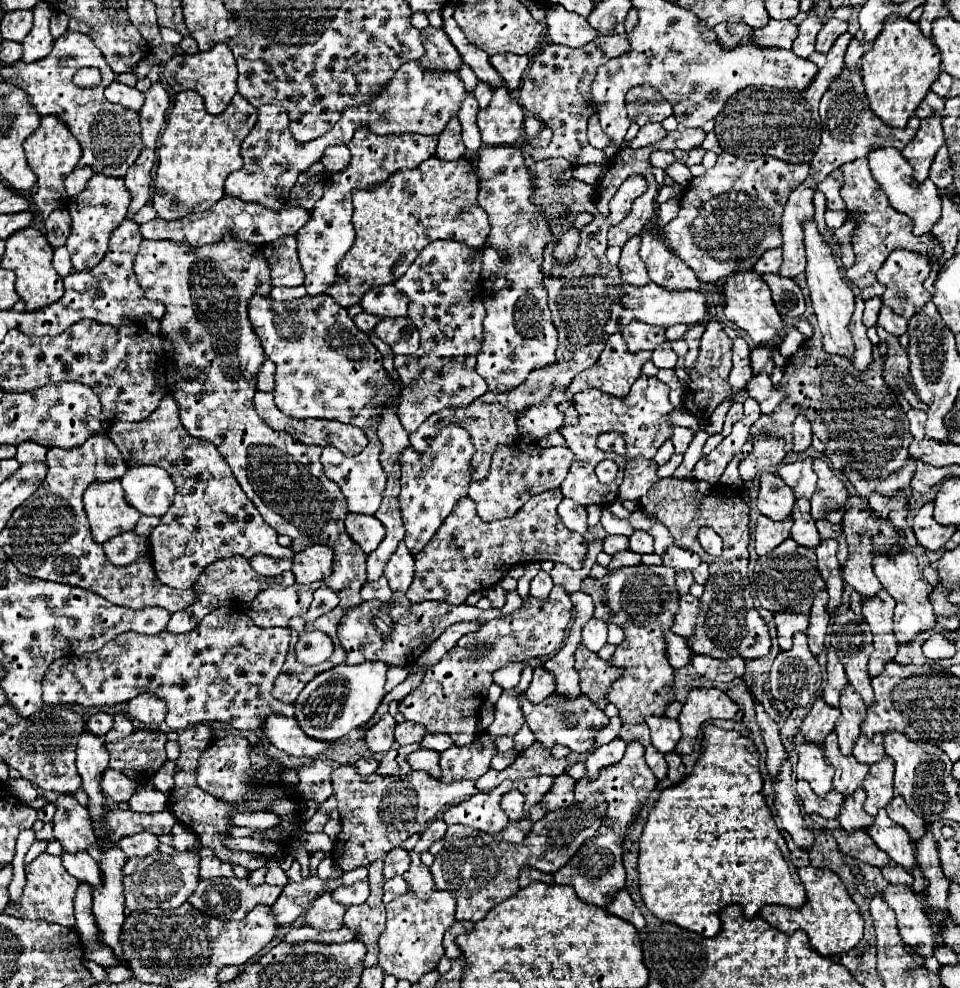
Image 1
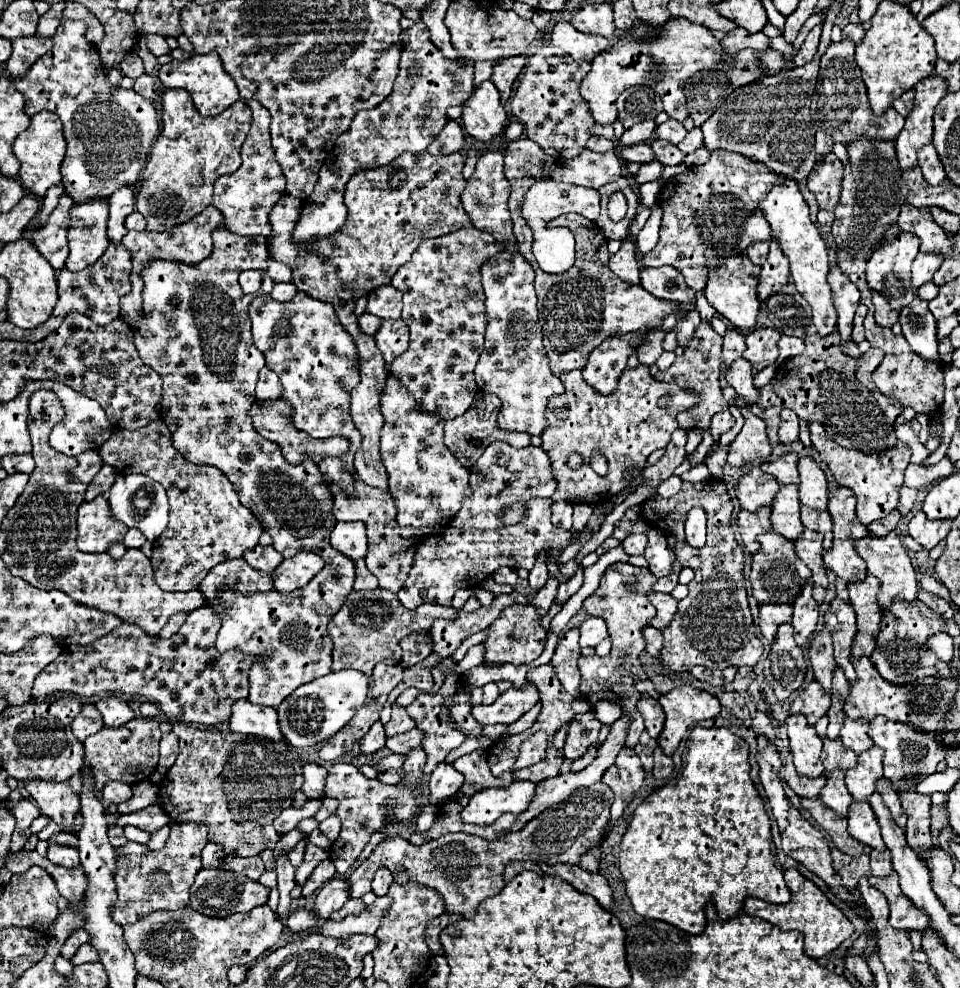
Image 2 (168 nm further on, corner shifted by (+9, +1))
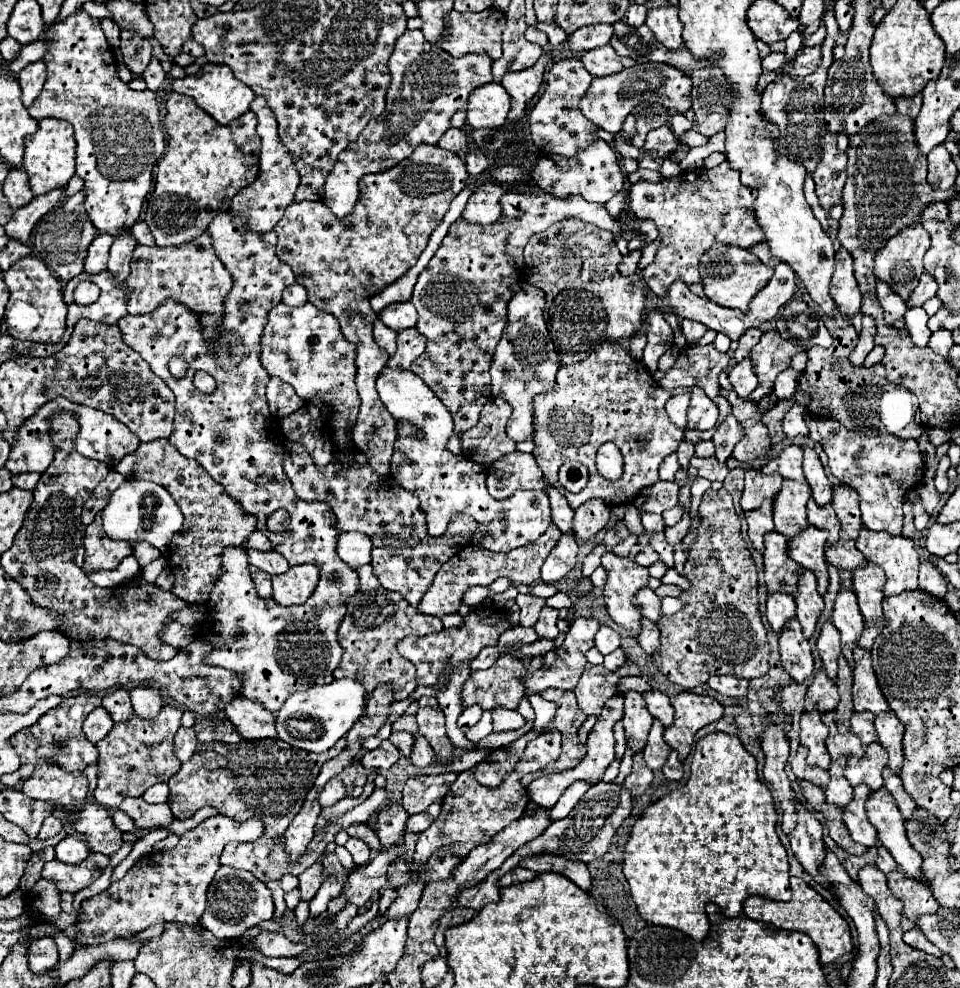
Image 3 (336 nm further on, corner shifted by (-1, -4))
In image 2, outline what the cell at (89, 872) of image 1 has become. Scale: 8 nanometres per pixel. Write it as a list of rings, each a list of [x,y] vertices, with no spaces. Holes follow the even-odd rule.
[[[51,844],[47,858],[59,866],[65,868],[75,868],[79,866],[79,850],[75,846],[61,846],[61,844]]]

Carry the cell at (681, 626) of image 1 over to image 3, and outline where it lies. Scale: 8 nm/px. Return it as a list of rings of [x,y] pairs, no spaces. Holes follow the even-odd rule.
[[[649,587],[641,589],[637,593],[637,597],[635,597],[635,605],[639,605],[643,609],[643,617],[653,621],[655,625],[661,621],[661,617],[663,617],[663,613],[661,613],[661,597],[653,589],[649,589]]]

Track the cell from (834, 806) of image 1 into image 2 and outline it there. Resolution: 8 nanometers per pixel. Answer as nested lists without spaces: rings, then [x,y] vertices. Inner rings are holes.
[[[789,772],[785,774],[787,778],[787,784],[793,788],[793,792],[801,798],[809,798],[809,800],[817,800],[819,798],[819,790],[825,786],[825,778],[819,776],[819,778],[807,778],[807,776],[799,776],[795,772]]]

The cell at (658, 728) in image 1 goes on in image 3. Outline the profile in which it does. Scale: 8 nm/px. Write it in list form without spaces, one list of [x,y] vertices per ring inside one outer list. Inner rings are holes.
[[[647,691],[643,693],[645,703],[647,703],[647,711],[663,723],[663,727],[671,727],[673,725],[673,707],[669,703],[669,697],[661,691]]]

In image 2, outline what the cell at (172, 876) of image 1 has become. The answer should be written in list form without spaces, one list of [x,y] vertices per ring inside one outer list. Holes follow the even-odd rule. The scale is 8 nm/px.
[[[173,822],[171,834],[161,850],[147,854],[129,854],[117,858],[115,884],[117,902],[113,906],[111,918],[119,926],[133,924],[157,910],[179,910],[189,902],[189,888],[193,886],[195,874],[201,866],[201,850],[207,844],[207,826],[201,822]]]

